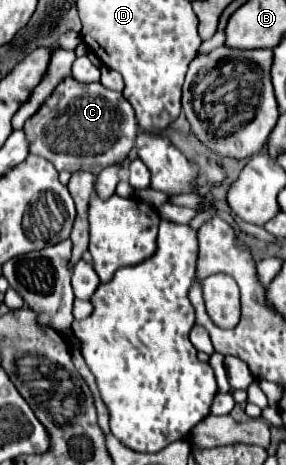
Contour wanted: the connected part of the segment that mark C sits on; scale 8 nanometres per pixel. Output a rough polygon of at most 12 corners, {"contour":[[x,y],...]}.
{"contour":[[68,77],[24,123],[56,171],[122,165],[138,121],[122,93]]}

